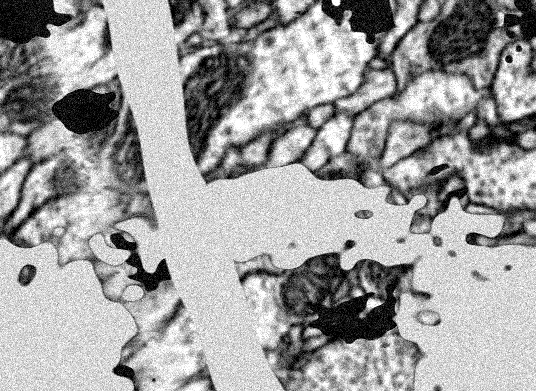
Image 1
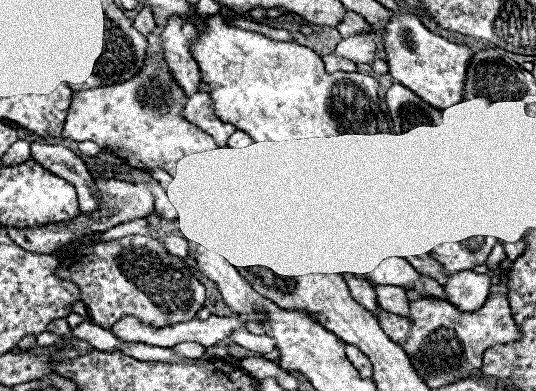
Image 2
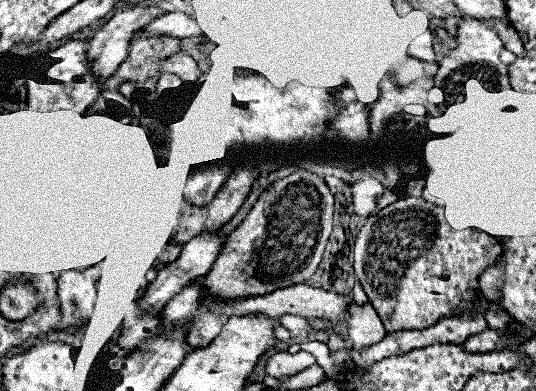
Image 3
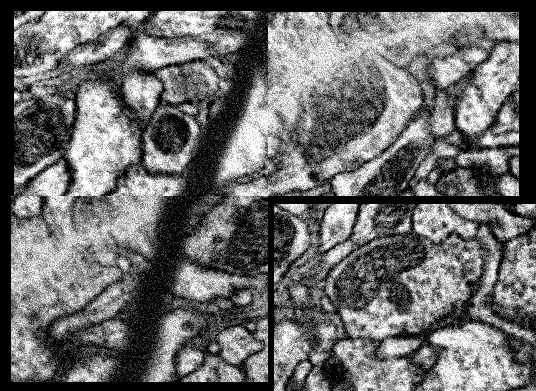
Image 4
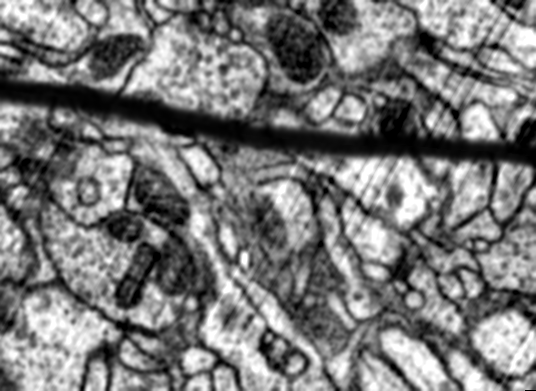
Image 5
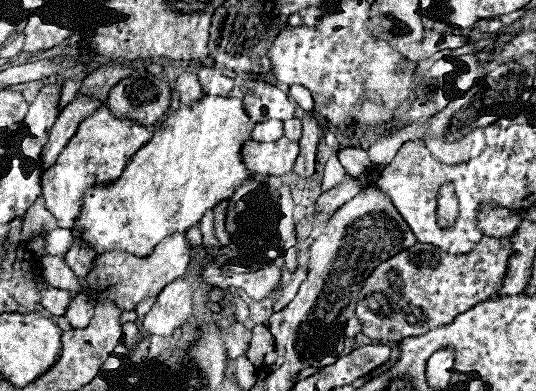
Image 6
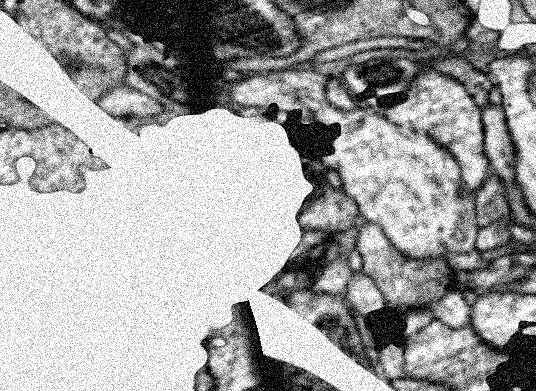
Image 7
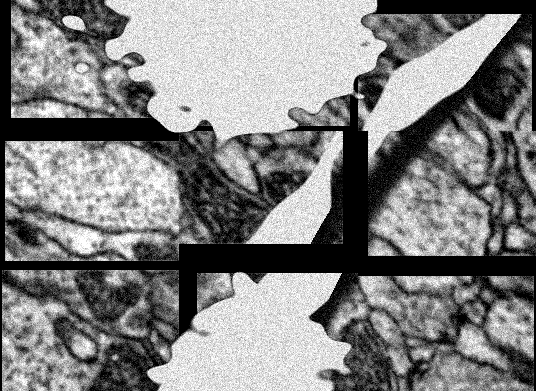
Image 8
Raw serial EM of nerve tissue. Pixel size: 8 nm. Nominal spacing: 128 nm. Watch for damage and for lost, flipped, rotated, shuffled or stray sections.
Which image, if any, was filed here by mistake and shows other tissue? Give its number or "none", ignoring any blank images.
none

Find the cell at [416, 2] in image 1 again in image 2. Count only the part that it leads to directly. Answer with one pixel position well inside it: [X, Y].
[176, 37]

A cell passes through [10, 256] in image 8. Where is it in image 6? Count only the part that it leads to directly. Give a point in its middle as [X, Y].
[421, 289]

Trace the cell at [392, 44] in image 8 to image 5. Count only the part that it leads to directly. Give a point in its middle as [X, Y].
[360, 32]

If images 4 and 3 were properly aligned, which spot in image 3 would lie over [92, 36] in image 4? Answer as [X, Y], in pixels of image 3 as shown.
[41, 19]

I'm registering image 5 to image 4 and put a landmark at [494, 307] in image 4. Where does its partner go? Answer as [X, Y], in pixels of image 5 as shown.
[44, 286]

